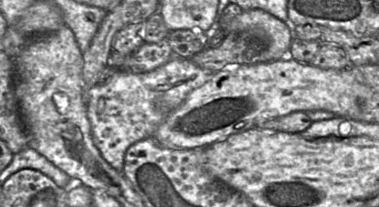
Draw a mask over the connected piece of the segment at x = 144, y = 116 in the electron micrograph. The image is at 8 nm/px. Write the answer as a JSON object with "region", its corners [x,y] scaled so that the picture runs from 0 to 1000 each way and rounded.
{"region":[[[459,271],[441,304],[396,348],[351,353],[306,333],[282,401],[248,415],[230,473],[230,565],[248,700],[272,768],[322,836],[335,720],[375,671],[406,657],[417,614],[485,493],[499,449],[538,411],[562,357],[520,319],[504,285]]]}

